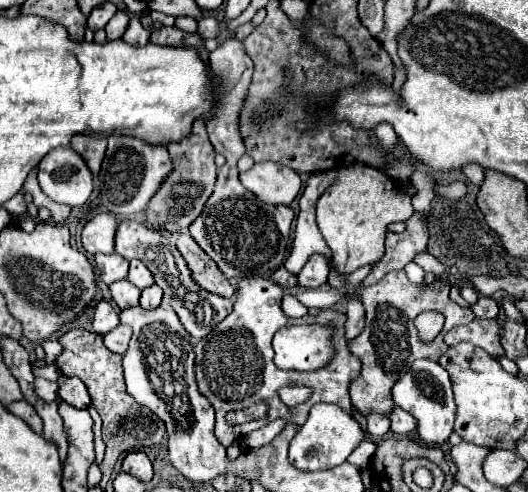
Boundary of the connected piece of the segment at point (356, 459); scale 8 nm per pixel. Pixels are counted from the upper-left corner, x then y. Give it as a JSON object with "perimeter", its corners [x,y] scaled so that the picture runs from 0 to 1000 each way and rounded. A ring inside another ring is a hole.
{"perimeter":[[[691,892],[691,896],[684,896],[684,904],[661,925],[661,941],[669,941],[669,945],[676,945],[676,949],[684,949],[684,953],[691,953],[691,949],[699,949],[699,937],[703,937],[703,929],[706,929],[706,917],[710,917],[710,896],[703,896],[703,892]]]}

